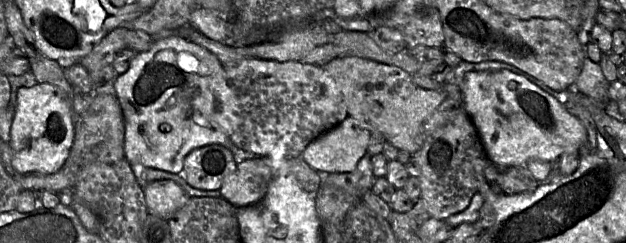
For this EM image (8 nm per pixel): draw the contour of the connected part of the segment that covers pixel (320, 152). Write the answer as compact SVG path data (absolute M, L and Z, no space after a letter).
M348 115L335 128L310 142L302 158L321 174L352 172L367 153L371 134Z

